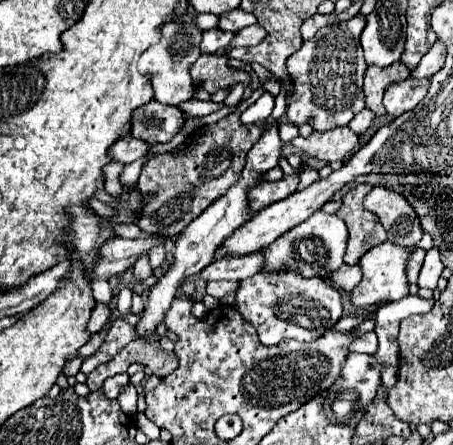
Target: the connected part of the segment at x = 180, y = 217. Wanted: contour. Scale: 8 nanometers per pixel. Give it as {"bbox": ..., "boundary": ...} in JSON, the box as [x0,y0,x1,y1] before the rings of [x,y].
{"bbox":[136,65,280,235],"boundary":[[[252,65],[252,71],[258,75],[258,89],[256,93],[248,100],[242,101],[230,115],[226,115],[224,119],[212,123],[212,125],[202,125],[198,129],[194,129],[186,141],[182,145],[178,145],[176,149],[172,149],[170,153],[164,153],[164,155],[156,155],[152,157],[142,173],[140,173],[140,179],[138,179],[138,187],[140,191],[148,197],[148,205],[144,209],[144,215],[140,217],[140,221],[136,223],[144,233],[150,233],[150,235],[178,235],[184,227],[188,227],[188,223],[192,223],[208,205],[212,205],[212,201],[216,201],[216,197],[222,197],[228,187],[232,187],[238,179],[240,179],[240,173],[244,169],[244,163],[246,163],[246,153],[252,149],[252,145],[260,139],[260,135],[264,133],[264,125],[244,125],[240,121],[241,113],[246,110],[253,102],[255,102],[260,95],[266,93],[264,89],[264,81],[266,79],[276,79],[280,81],[278,77],[274,77],[272,73],[268,73],[268,69],[262,69],[262,65]]]}

